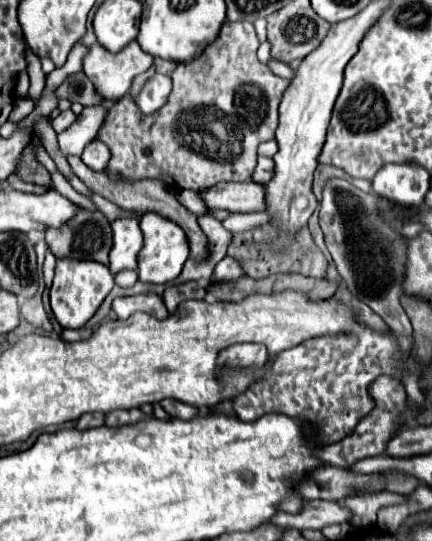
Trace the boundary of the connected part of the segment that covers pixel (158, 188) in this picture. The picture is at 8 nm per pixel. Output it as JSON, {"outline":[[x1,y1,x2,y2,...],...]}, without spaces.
{"outline":[[67,156,67,162,69,162,73,174,77,178,81,178,87,188,91,188,95,194,111,200,119,208,123,208,123,210,135,210,135,212,141,212,141,214,145,214,145,212,157,212,157,214,161,214,165,218,175,220,185,230,185,234,187,234,187,240,189,240,189,246,191,246,191,258,193,260,201,260,201,258,207,256,207,238,201,232,201,228,197,224,197,218,185,206,181,206,177,202,177,198,173,196,173,192,165,184,161,184,161,180,135,180,135,182,111,180,105,172,93,172,91,168,87,168,83,164,83,160,77,158,77,156]]}

